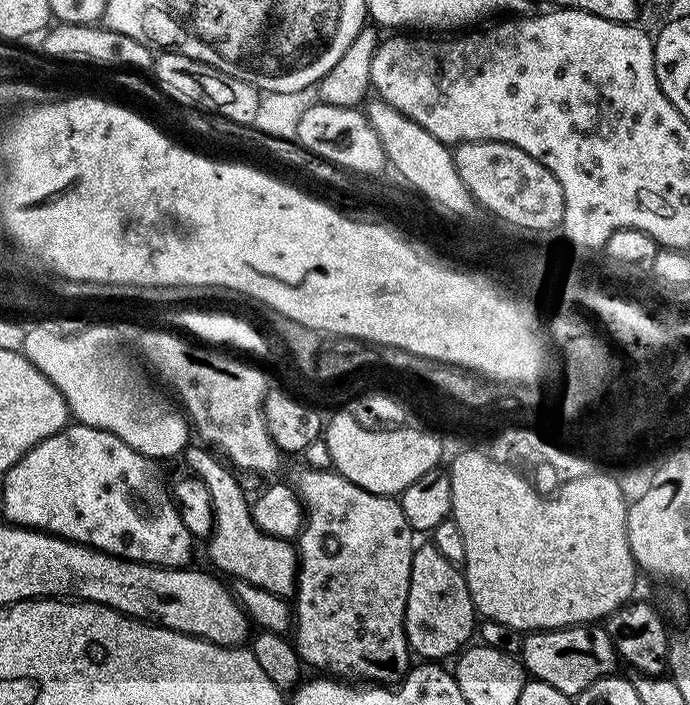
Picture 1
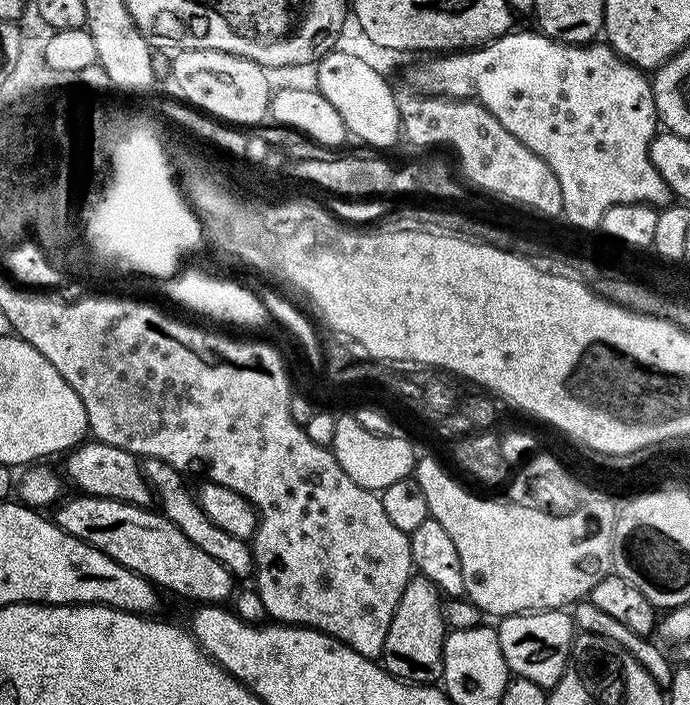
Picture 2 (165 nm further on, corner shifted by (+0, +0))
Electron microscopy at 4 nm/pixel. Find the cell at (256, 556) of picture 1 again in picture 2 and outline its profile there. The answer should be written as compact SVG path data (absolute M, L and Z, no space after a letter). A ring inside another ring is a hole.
M148 458L143 461L142 467L149 485L154 489L155 495L156 492L160 495L161 506L159 505L159 507L166 513L169 521L175 524L177 528L180 528L182 534L186 534L186 538L190 538L190 542L194 542L194 546L206 550L206 554L211 554L213 558L218 558L218 562L222 562L222 566L226 566L226 570L230 570L233 576L237 578L251 577L253 575L256 558L249 541L222 530L222 526L218 526L205 514L204 507L200 504L199 499L193 493L191 496L180 485L181 473L173 464L168 464L164 460Z

